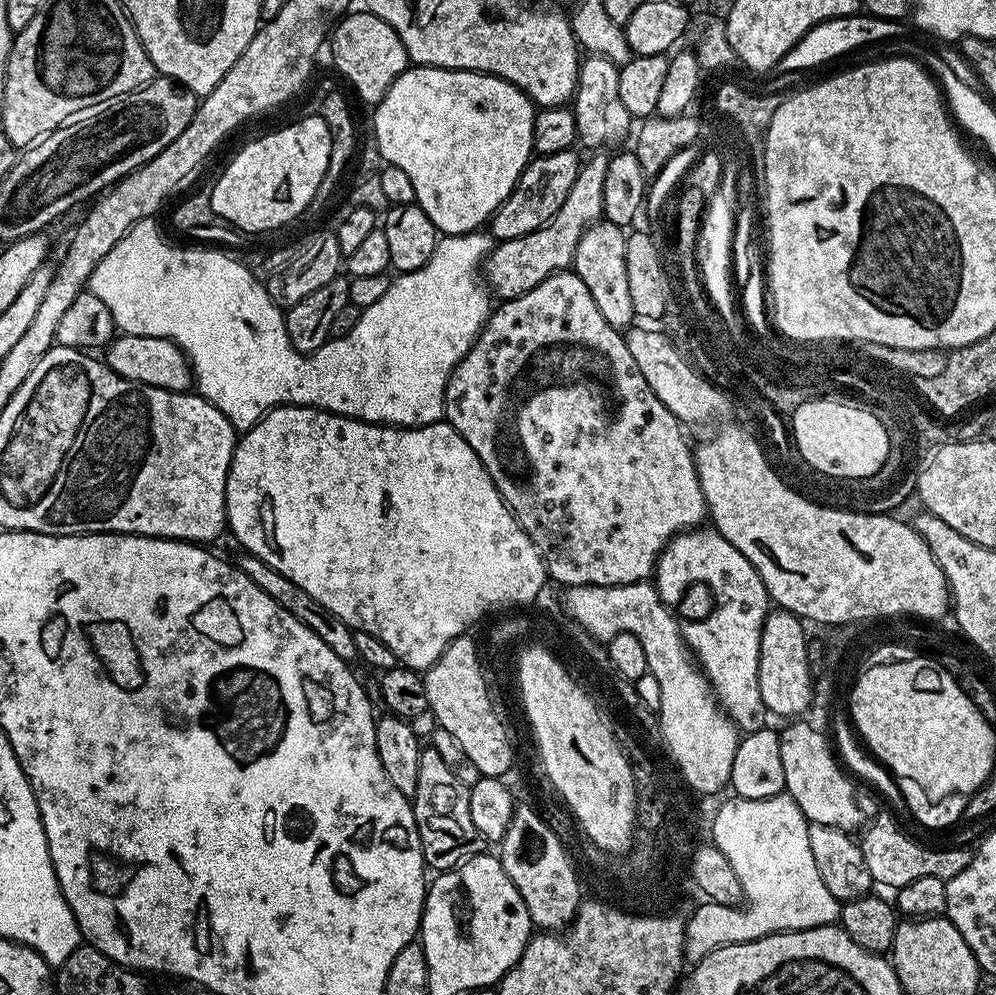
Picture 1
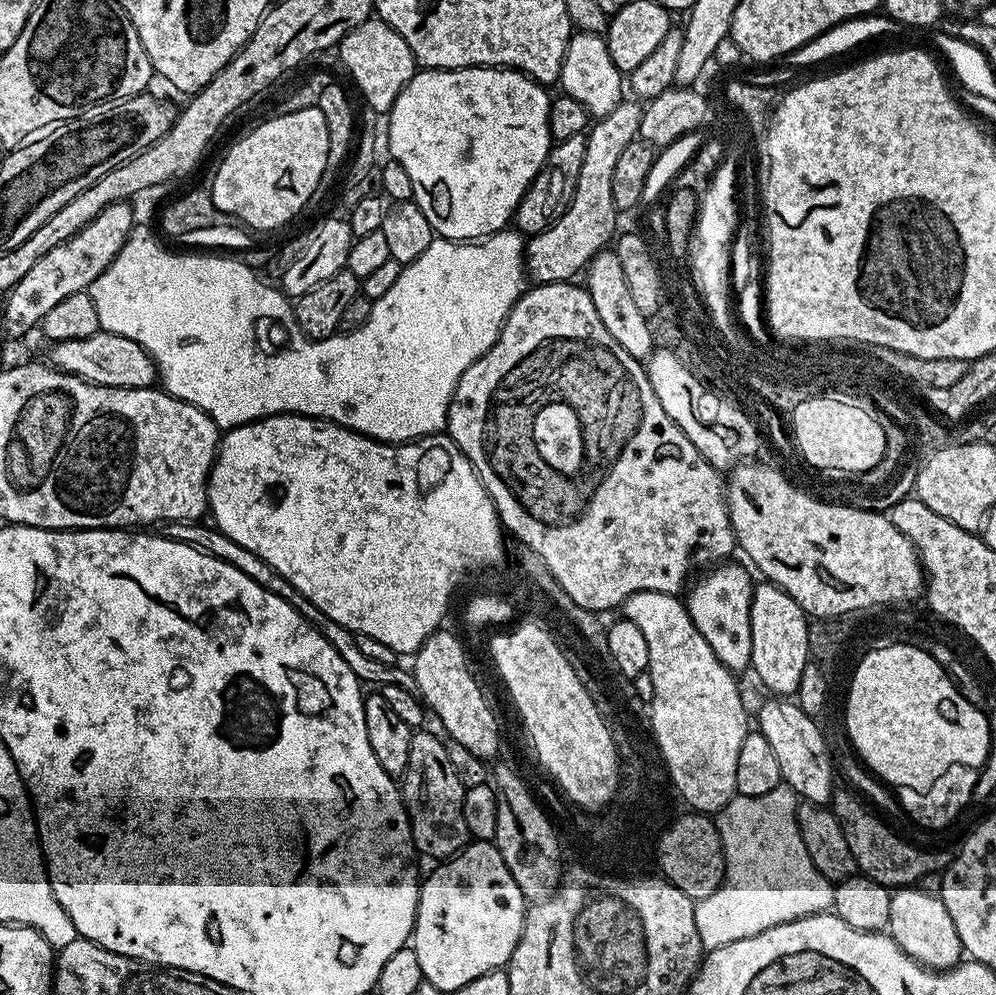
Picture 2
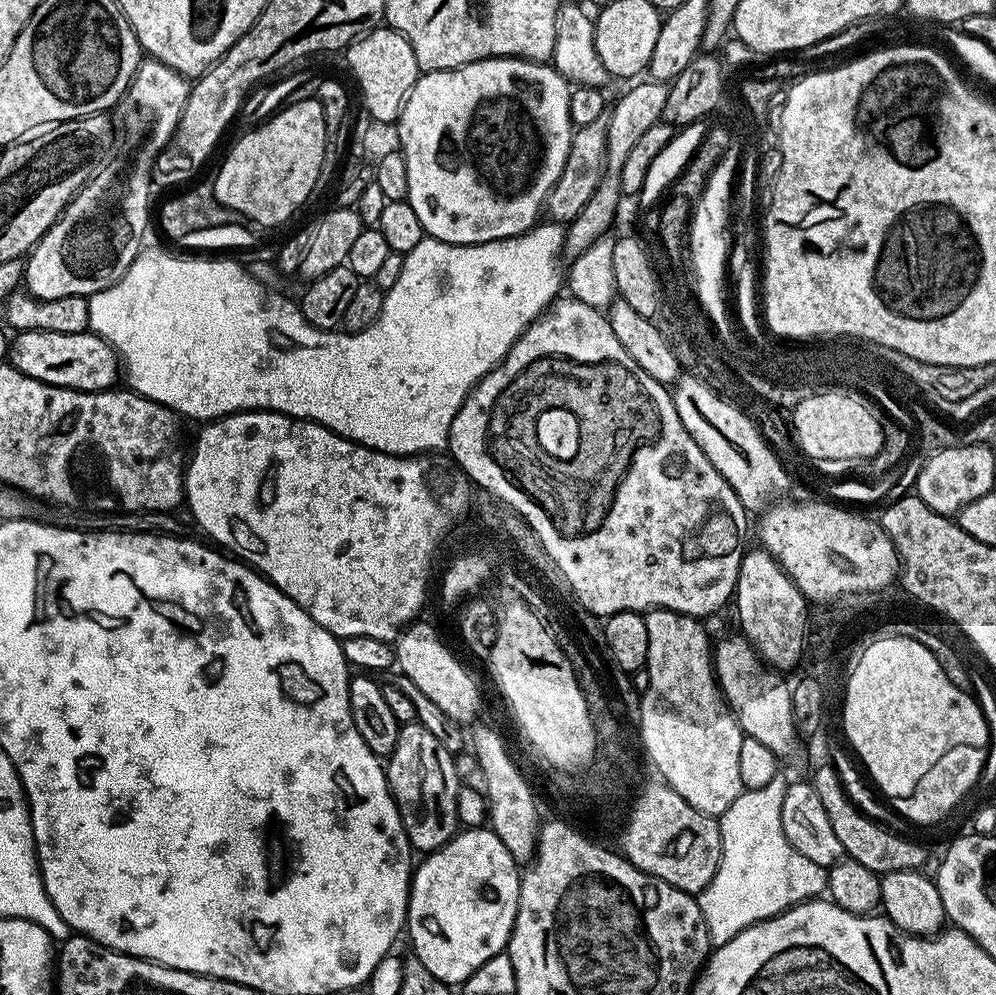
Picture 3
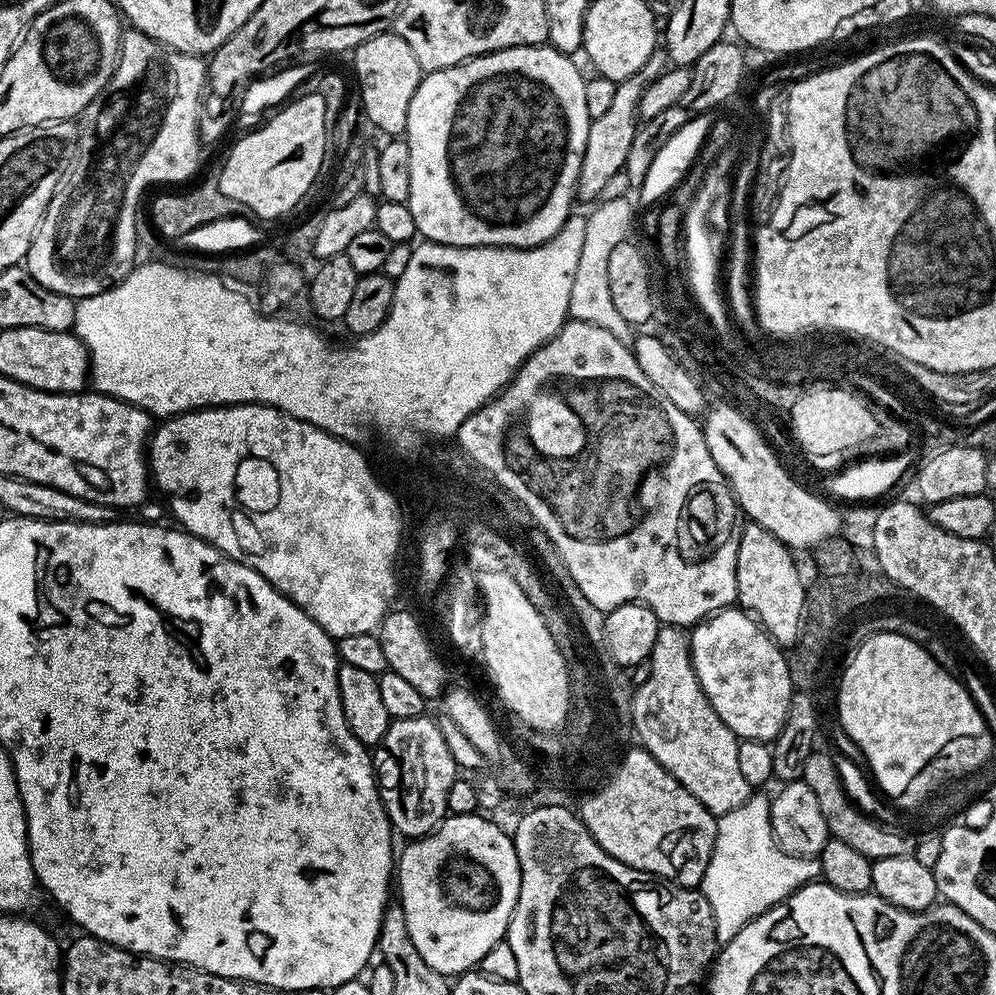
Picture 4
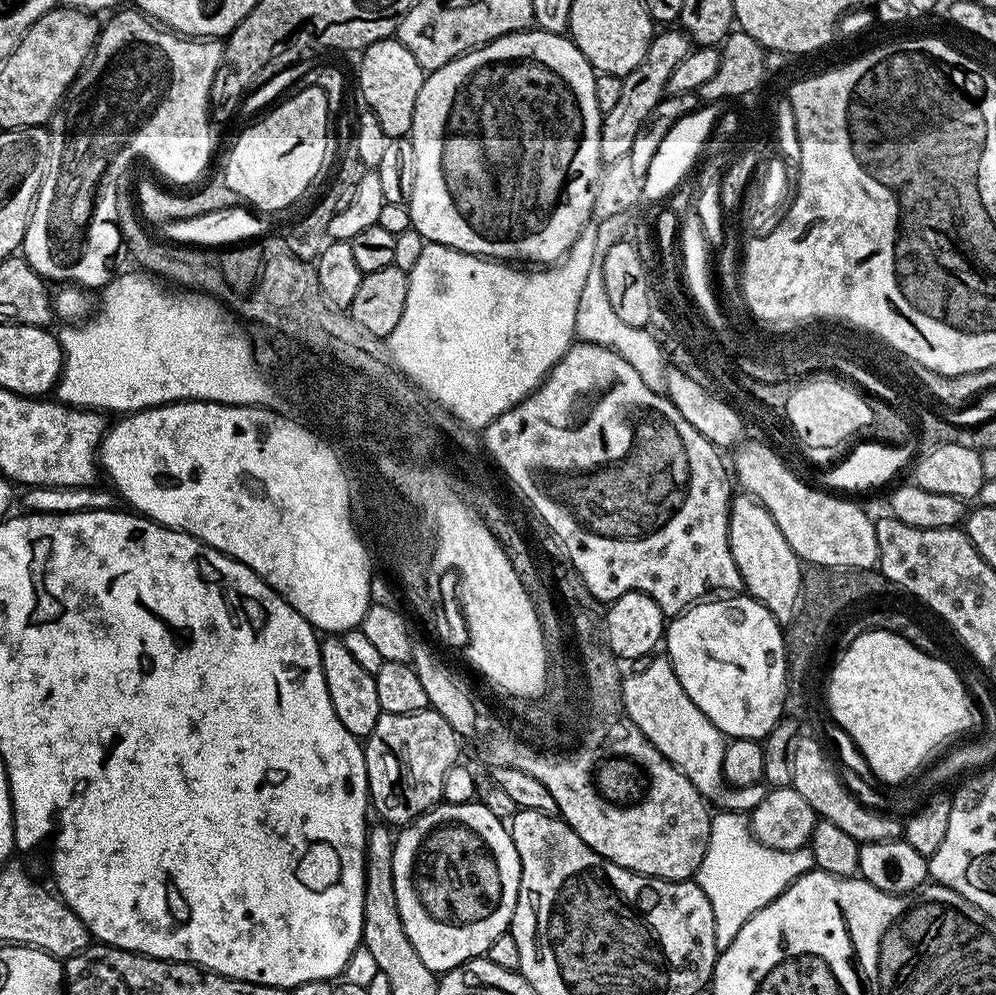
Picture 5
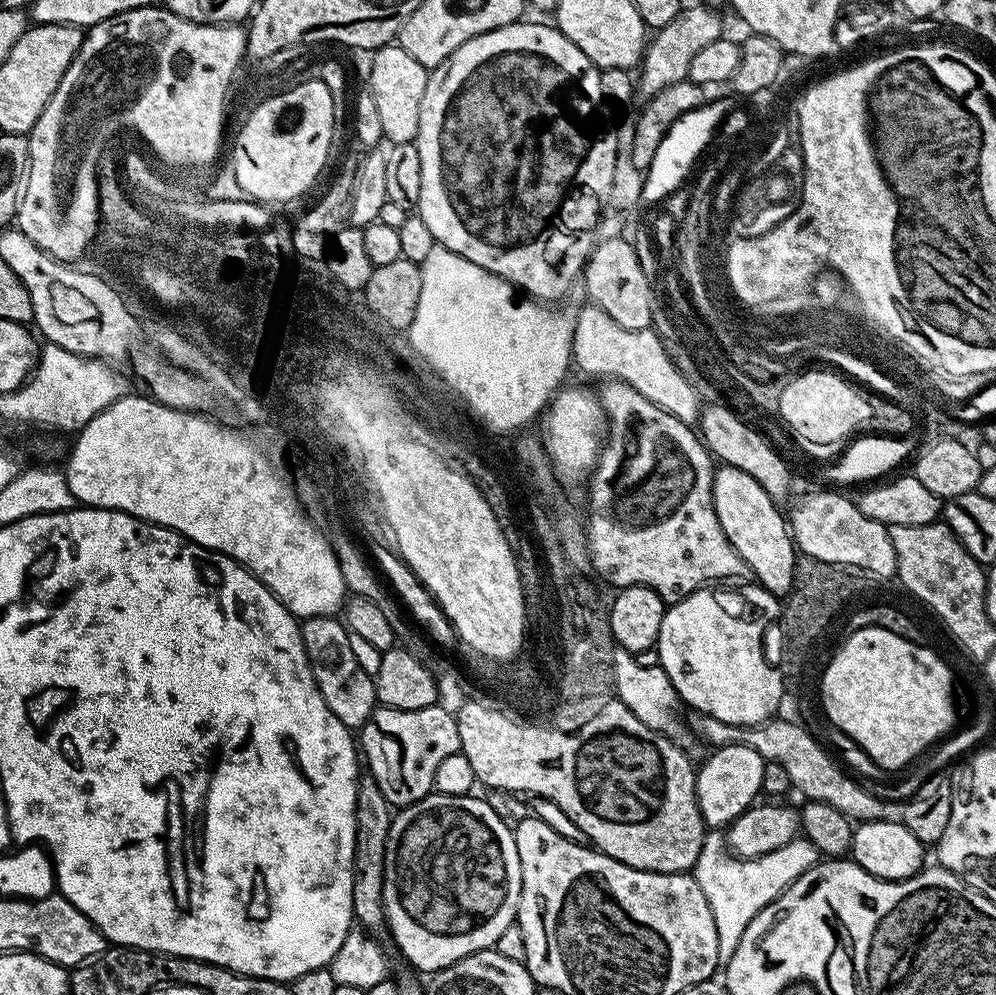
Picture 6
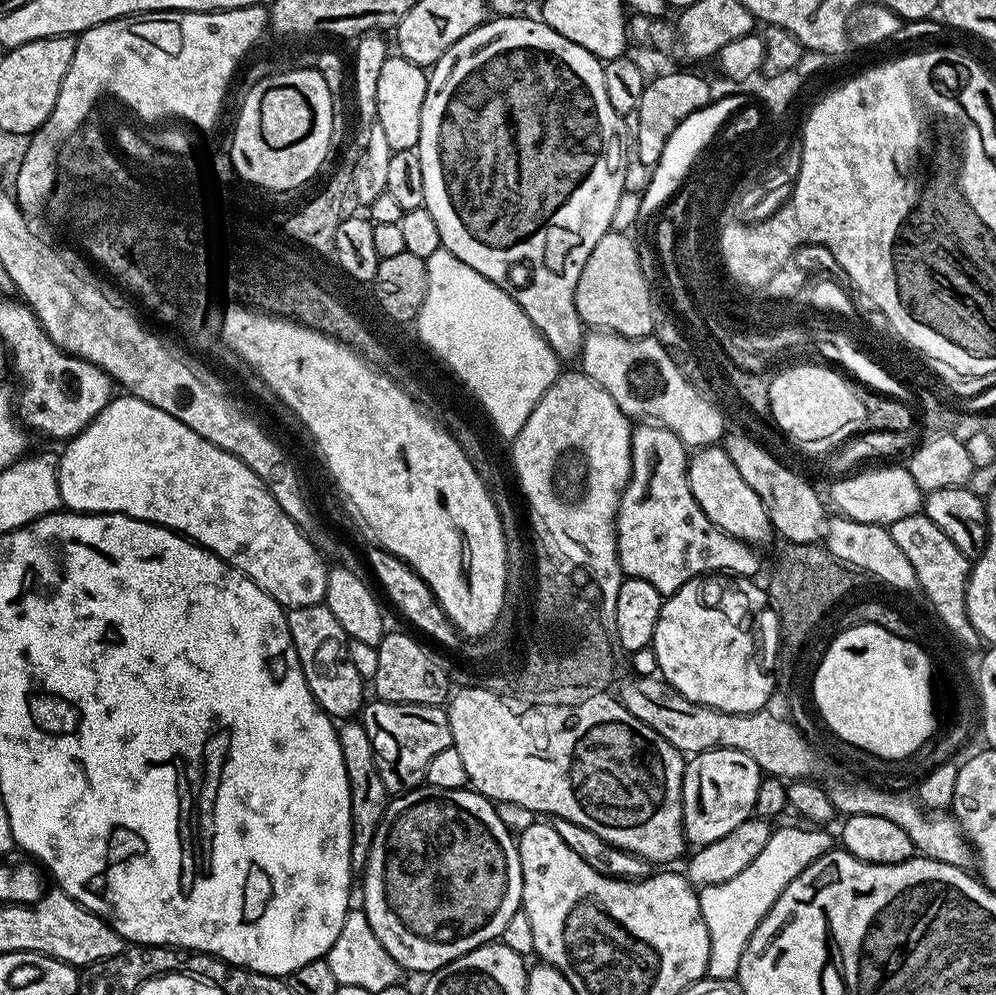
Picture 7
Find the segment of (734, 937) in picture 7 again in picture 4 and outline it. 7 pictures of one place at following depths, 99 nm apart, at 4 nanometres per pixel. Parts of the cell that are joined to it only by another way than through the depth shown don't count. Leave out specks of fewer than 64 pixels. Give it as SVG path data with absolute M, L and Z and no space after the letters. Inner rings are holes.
M753 794L742 806L730 810L716 822L714 854L706 866L702 891L714 914L717 945L729 944L739 932L763 912L769 912L797 888L820 876L819 859L791 856L778 846L772 833L772 801Z

